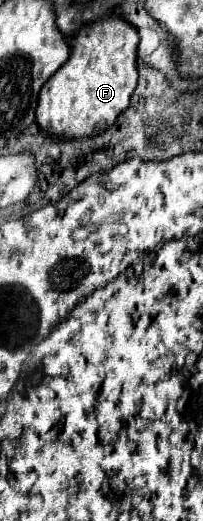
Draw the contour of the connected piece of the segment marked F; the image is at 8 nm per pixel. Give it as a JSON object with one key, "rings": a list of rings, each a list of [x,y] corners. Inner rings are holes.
{"rings":[[[101,17],[81,27],[71,43],[71,55],[57,73],[43,85],[37,105],[37,123],[49,135],[59,137],[93,137],[103,133],[129,107],[129,97],[137,85],[137,29],[123,17]]]}

